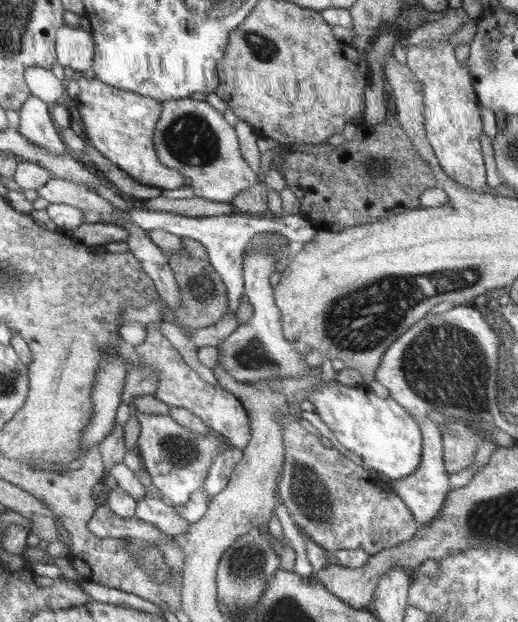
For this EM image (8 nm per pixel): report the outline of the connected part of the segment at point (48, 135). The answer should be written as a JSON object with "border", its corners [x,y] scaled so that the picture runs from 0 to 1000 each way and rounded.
{"border":[[[60,154],[54,164],[37,178],[39,199],[35,211],[66,233],[91,240],[97,246],[118,248],[127,244],[110,207],[95,186],[95,169]]]}

